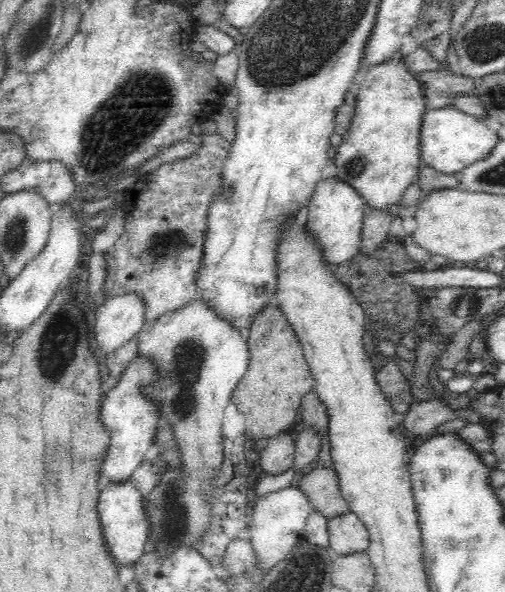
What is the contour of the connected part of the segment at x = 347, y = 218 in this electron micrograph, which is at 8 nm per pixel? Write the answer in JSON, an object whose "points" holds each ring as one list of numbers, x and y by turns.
{"points":[[330,173,319,181,308,202,304,233,312,239,314,247,320,251,322,265,334,271,358,252,362,219,366,212,365,202,350,185,344,181,337,181]]}

